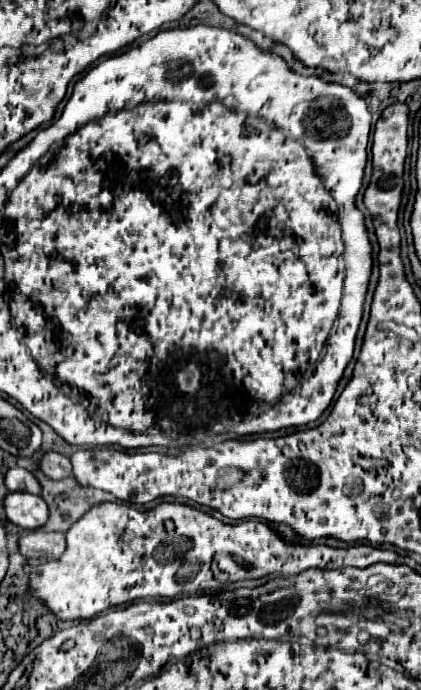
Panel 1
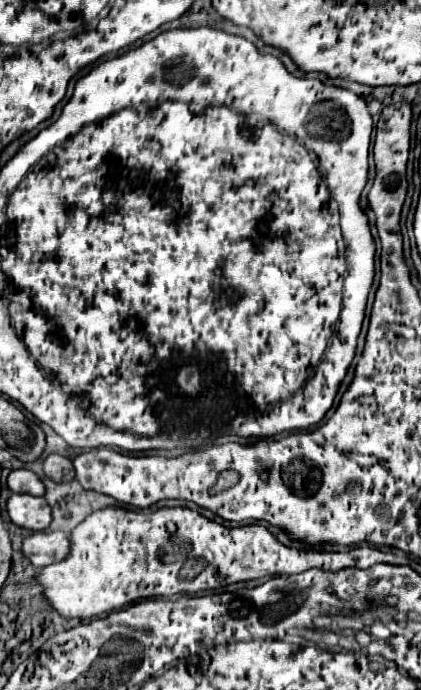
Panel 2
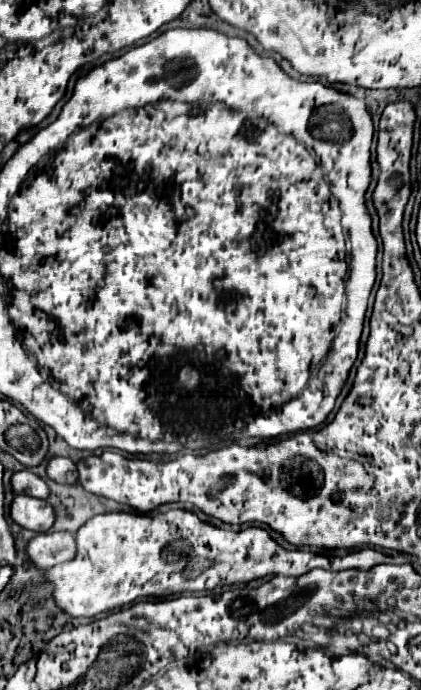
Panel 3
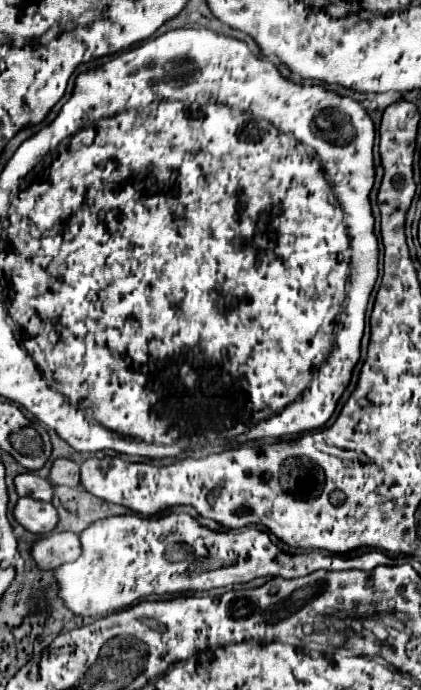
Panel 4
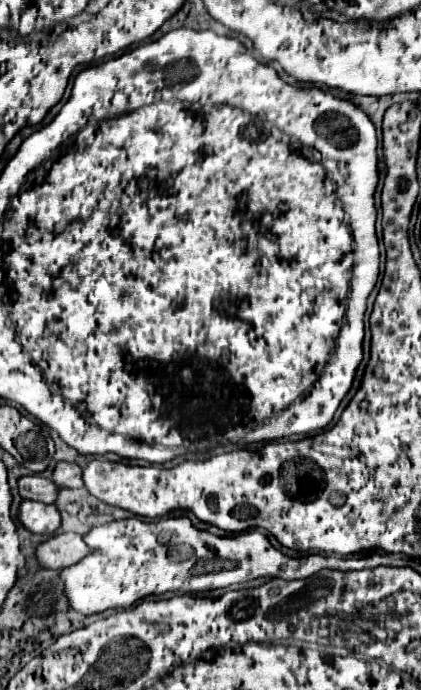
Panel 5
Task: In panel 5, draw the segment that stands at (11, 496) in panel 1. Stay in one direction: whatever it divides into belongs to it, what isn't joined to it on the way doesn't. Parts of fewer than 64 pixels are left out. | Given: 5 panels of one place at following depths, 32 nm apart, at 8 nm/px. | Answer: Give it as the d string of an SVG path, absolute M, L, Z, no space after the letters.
M22 500L18 508L18 520L34 534L52 534L60 526L60 514L54 504L42 504L36 500Z

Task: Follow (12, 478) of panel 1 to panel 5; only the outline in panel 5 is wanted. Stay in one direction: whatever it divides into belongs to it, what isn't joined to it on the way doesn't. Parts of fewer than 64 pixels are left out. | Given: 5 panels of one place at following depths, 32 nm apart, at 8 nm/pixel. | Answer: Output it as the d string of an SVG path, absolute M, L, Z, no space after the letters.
M38 474L32 476L22 476L18 478L18 492L22 498L30 498L30 500L38 500L44 504L54 504L56 500L56 484L52 480L46 480Z

